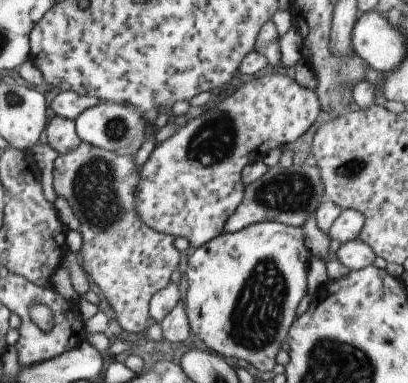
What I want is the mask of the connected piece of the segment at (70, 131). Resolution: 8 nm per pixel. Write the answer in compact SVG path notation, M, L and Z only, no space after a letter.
M58 115L50 118L50 123L46 123L43 133L43 141L50 144L50 147L56 149L59 154L76 151L83 142L76 133L75 122L62 119Z

